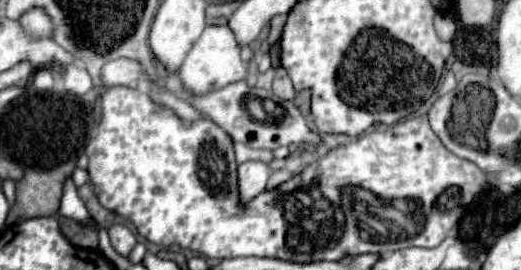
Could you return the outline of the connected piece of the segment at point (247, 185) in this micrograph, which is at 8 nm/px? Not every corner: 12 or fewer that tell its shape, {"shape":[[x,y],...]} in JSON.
{"shape":[[263,160],[239,164],[241,200],[265,190],[271,168]]}

